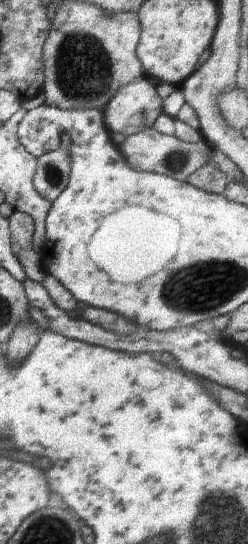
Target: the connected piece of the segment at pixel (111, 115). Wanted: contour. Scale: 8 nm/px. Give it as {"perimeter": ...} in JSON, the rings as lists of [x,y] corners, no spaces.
{"perimeter":[[[143,75],[111,98],[103,109],[104,124],[109,132],[129,137],[152,128],[163,112],[157,87]]]}

